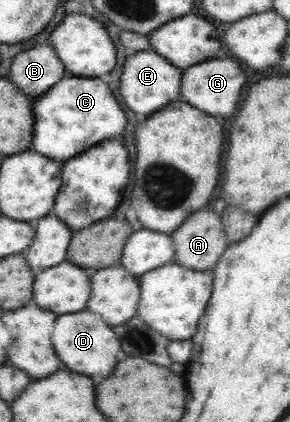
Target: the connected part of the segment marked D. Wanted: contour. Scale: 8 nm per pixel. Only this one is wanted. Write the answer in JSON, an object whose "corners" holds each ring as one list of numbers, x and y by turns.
{"corners":[[86,309,76,313,57,315,55,317,51,337,54,355,61,365,64,365,70,371,74,371,74,373,80,373,80,375,86,375,86,377,94,377,96,375,96,379,98,377,108,377,110,371,116,365,116,357,121,357,121,355,116,355,121,349,120,345,118,345,118,340,117,336,114,335,113,328,106,325,102,317]]}

